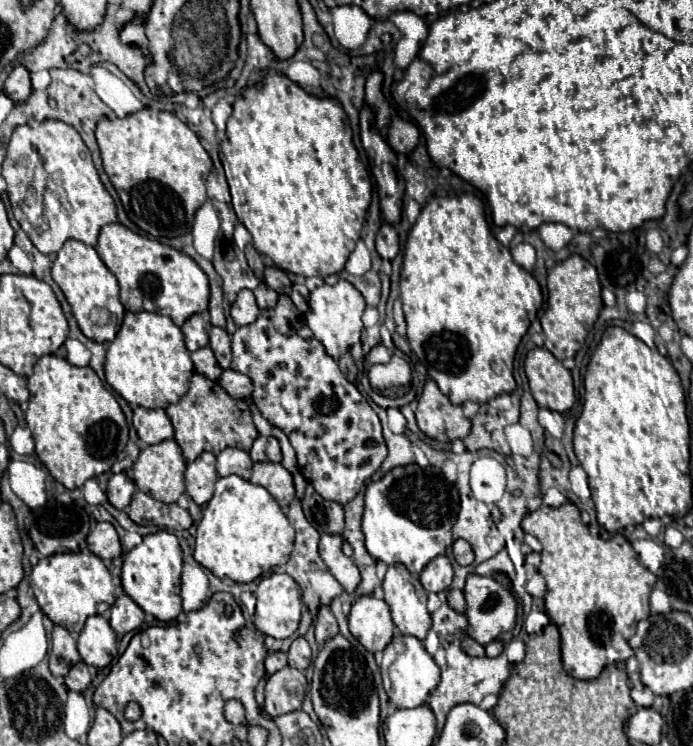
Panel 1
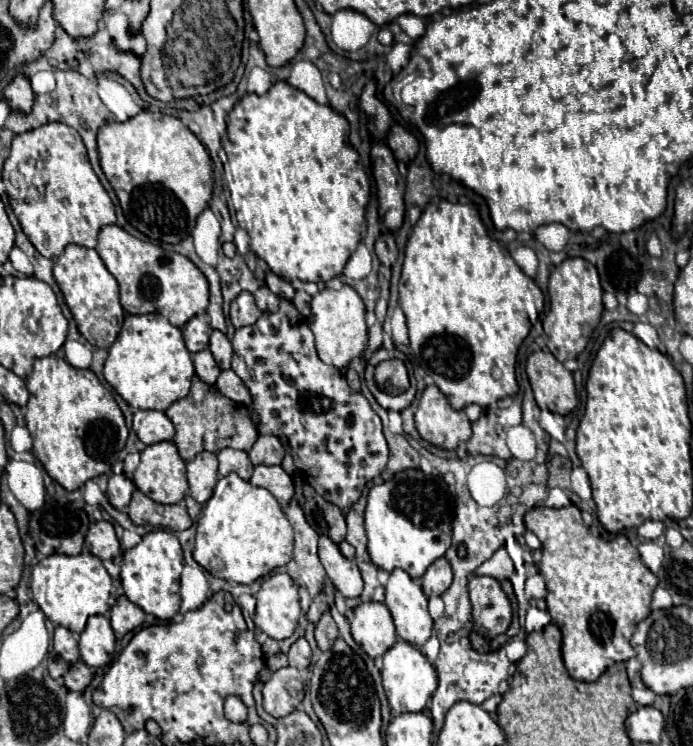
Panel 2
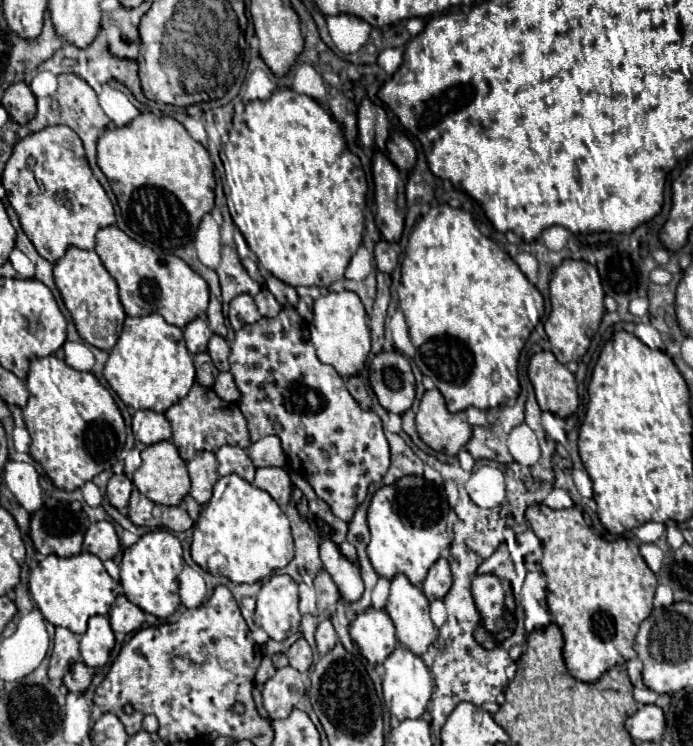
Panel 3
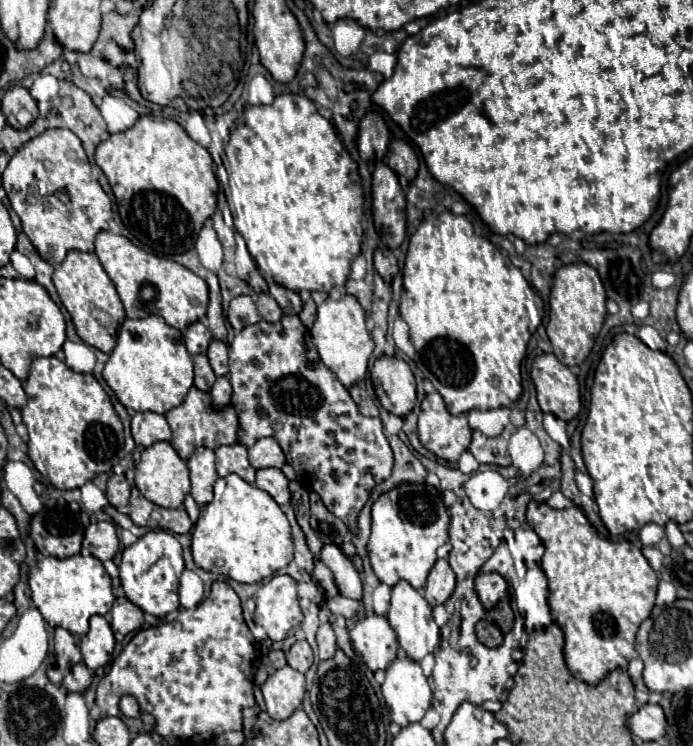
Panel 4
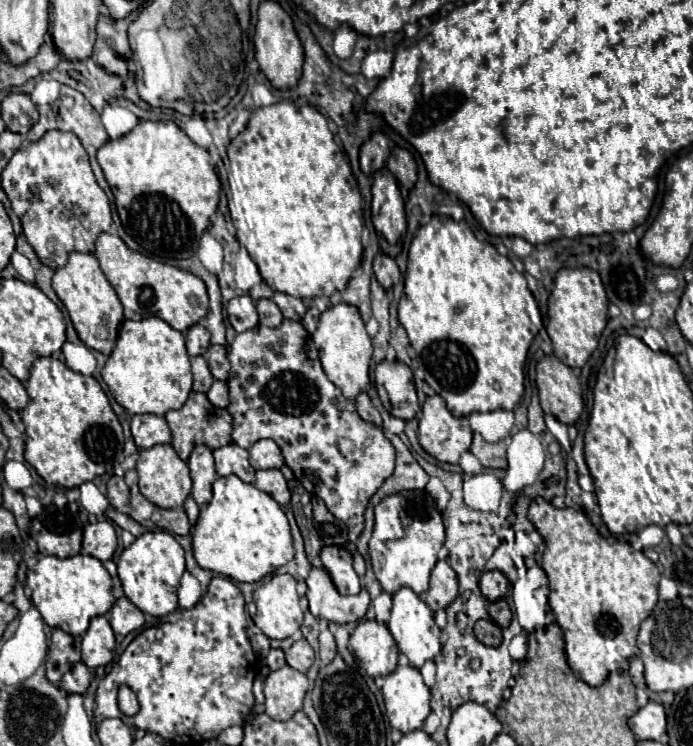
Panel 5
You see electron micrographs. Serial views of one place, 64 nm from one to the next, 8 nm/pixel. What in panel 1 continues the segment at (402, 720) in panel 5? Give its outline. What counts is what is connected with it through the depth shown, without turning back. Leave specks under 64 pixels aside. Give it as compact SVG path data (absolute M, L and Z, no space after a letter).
M396 634L394 640L384 650L384 658L382 658L380 670L382 670L384 690L386 690L390 702L396 708L418 708L418 706L426 704L426 698L430 696L430 692L440 682L440 670L438 670L438 666L434 664L432 656L424 650L422 642L416 640L414 636Z

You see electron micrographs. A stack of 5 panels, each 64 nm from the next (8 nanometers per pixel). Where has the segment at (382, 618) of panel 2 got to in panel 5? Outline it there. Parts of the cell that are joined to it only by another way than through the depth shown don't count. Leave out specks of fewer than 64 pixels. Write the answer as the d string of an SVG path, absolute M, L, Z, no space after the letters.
M362 620L350 636L350 650L360 660L368 676L388 676L398 666L398 648L386 624Z

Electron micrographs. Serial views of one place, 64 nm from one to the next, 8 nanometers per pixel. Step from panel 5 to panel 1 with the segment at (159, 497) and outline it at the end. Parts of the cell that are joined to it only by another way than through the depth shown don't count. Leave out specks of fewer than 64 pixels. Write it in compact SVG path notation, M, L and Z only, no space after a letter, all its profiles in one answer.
M164 440L142 450L132 470L134 484L144 494L150 494L154 500L164 504L176 502L186 490L186 462L174 440Z

